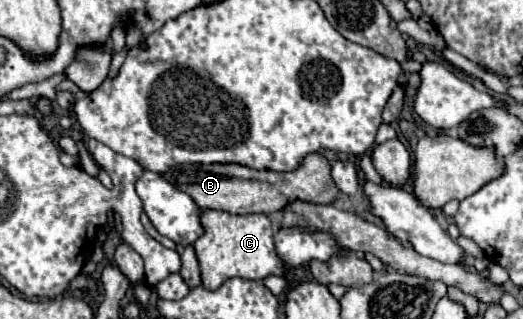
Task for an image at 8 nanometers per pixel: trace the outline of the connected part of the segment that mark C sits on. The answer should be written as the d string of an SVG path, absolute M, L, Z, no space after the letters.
M206 211L202 215L206 233L194 243L200 269L202 285L206 289L218 289L230 277L242 279L266 279L268 275L286 275L284 261L276 255L272 225L266 215L232 215L226 211Z

